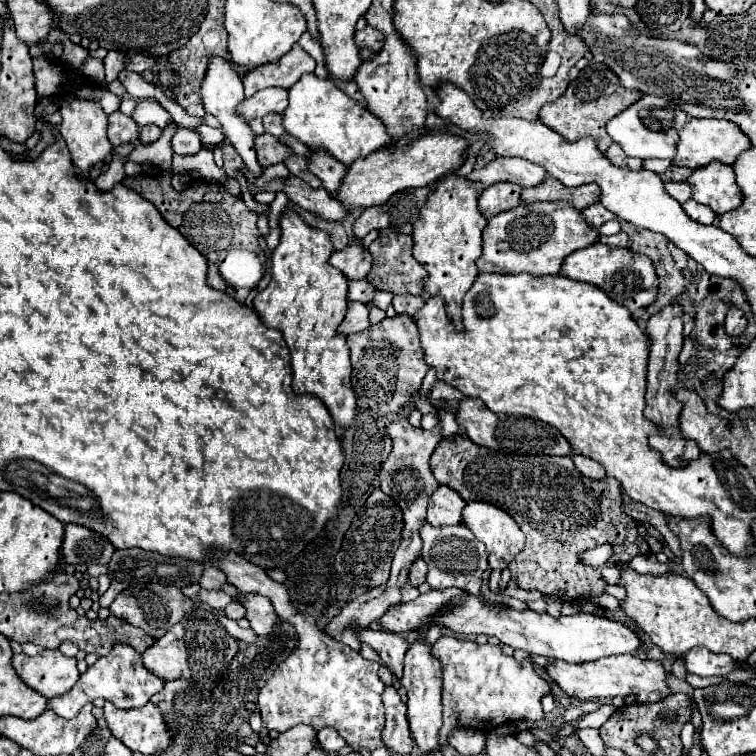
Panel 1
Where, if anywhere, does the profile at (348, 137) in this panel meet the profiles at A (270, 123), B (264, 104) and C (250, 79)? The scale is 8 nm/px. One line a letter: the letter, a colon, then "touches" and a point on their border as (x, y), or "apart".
A: touches (282, 123)
B: touches (286, 101)
C: touches (299, 79)

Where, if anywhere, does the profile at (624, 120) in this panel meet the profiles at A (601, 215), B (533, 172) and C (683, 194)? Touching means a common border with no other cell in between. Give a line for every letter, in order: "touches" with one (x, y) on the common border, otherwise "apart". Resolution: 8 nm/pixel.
A: apart
B: apart
C: apart

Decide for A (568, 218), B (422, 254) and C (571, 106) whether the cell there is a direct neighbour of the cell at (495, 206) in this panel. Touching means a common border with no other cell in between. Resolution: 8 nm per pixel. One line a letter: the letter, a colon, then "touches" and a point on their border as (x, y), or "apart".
A: touches (504, 212)
B: touches (477, 206)
C: apart

